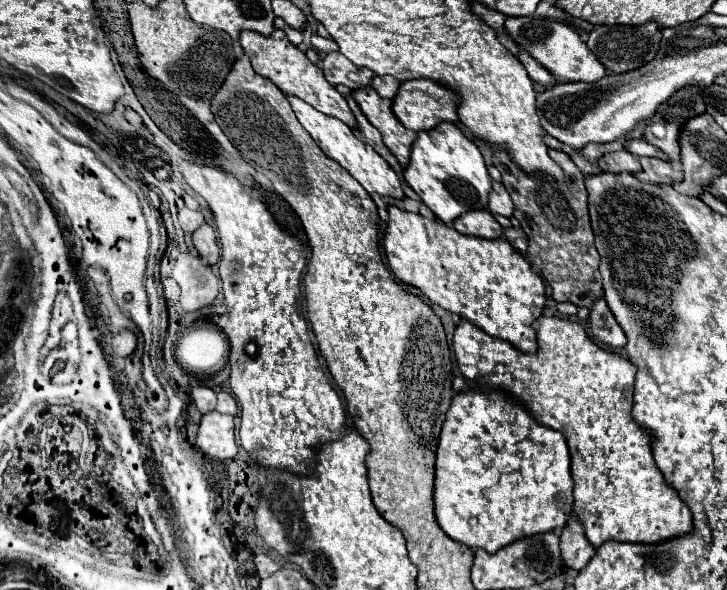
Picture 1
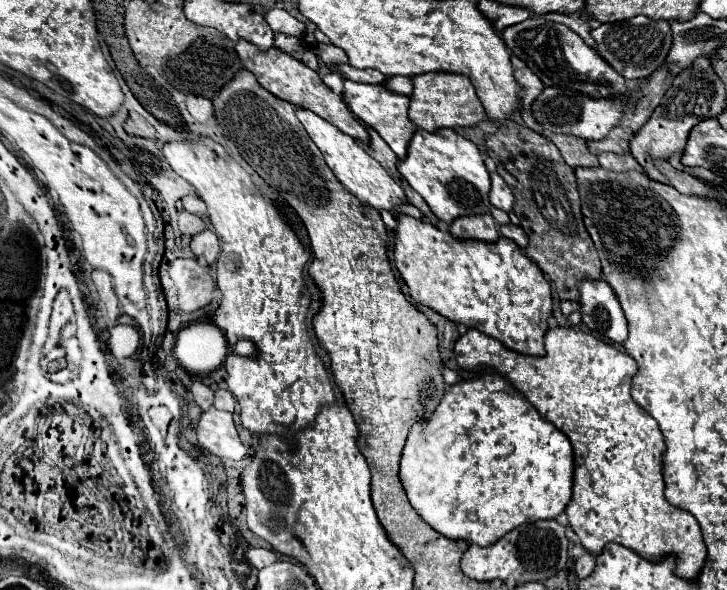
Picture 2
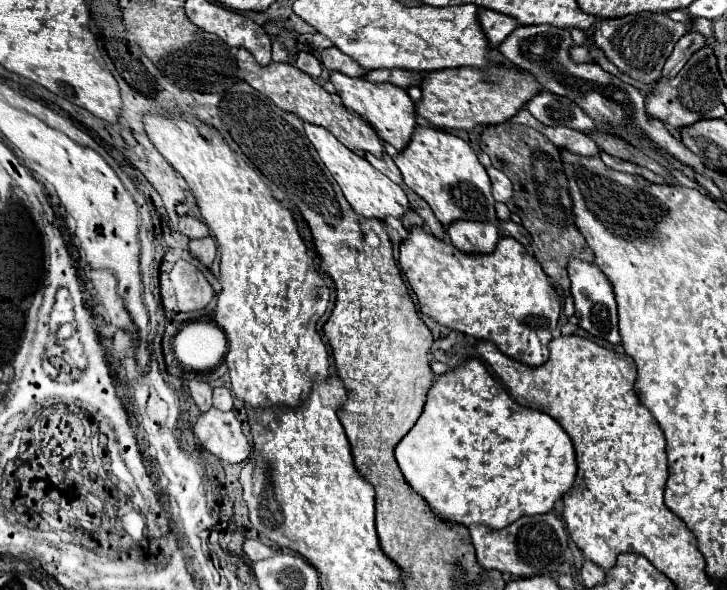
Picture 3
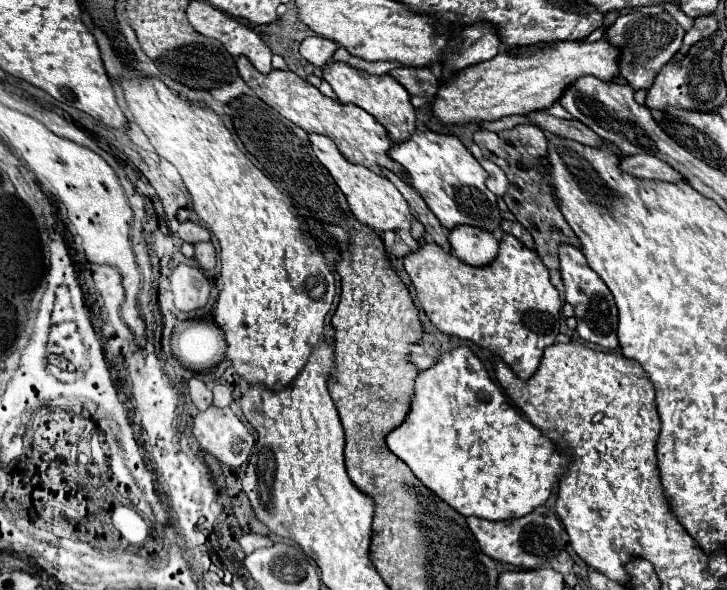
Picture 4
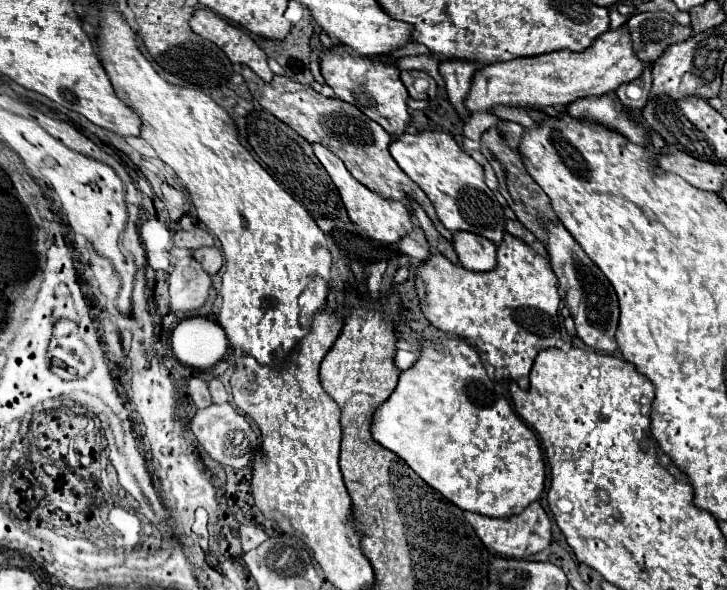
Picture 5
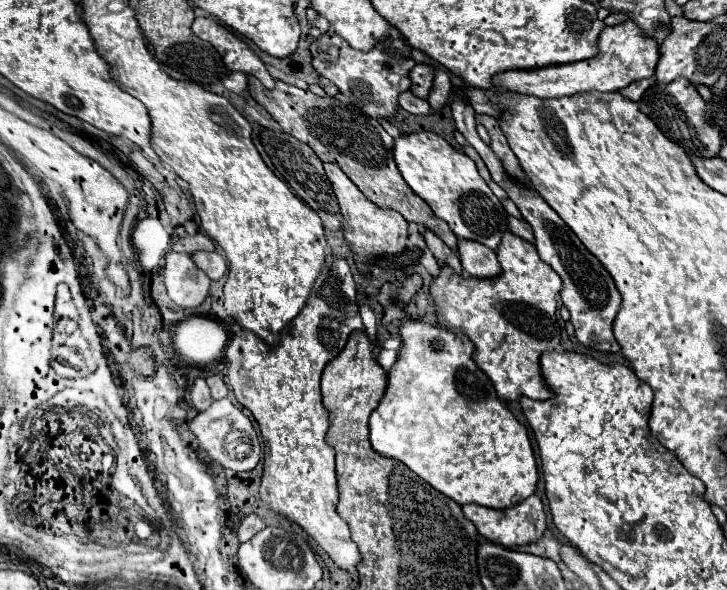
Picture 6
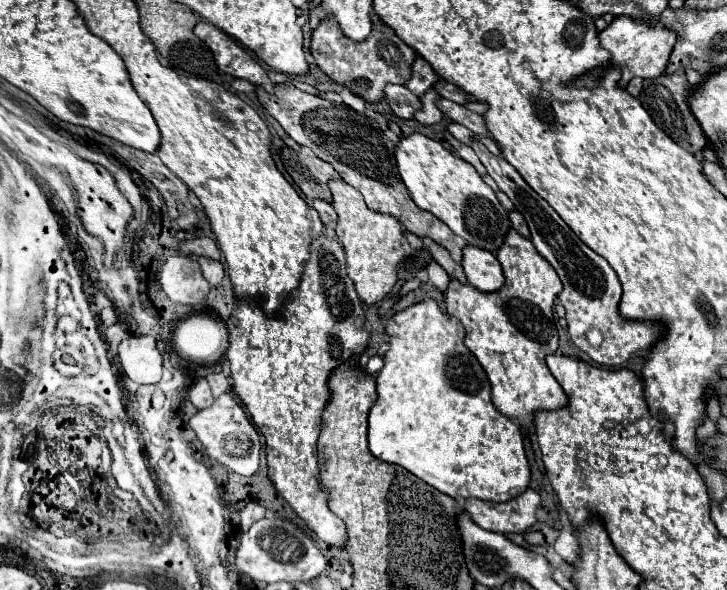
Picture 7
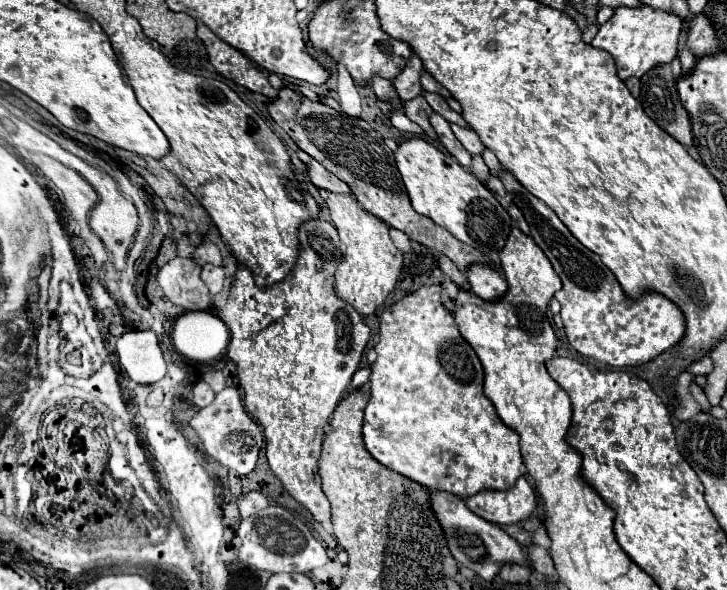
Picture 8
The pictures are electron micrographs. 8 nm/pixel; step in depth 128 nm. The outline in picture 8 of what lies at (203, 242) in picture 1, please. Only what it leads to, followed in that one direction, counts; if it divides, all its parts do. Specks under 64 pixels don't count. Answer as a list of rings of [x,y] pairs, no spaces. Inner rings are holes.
[[[206,264],[206,266],[202,266],[202,280],[208,286],[210,294],[218,294],[222,290],[222,284],[226,280],[226,274],[224,274],[222,266]]]

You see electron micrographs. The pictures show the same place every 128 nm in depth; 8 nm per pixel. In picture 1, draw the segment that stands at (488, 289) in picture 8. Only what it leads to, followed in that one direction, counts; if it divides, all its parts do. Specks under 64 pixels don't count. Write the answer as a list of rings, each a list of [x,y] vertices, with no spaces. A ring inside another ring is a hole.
[[[470,210],[462,214],[454,222],[454,228],[460,234],[478,236],[478,238],[500,238],[502,236],[502,226],[496,222],[492,212],[488,210]]]

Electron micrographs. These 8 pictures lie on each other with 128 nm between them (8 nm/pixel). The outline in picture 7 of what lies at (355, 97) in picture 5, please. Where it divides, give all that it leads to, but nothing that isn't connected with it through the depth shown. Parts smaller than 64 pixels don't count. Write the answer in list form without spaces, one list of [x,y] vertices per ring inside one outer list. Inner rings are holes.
[[[326,18],[320,26],[312,32],[312,46],[310,52],[318,64],[318,68],[336,84],[346,86],[352,94],[364,98],[366,102],[380,102],[384,100],[386,84],[406,84],[412,76],[412,62],[416,58],[414,50],[404,44],[390,26],[376,20],[372,36],[364,42],[354,42],[342,36],[334,18]]]

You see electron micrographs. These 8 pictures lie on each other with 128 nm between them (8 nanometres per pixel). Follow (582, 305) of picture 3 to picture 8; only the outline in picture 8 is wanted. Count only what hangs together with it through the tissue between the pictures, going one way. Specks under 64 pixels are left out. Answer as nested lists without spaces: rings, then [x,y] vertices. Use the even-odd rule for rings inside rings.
[[[500,170],[492,172],[492,176],[504,184],[512,202],[522,210],[530,226],[530,236],[548,256],[564,284],[554,298],[562,306],[560,316],[564,330],[576,352],[618,368],[638,366],[672,348],[684,336],[684,316],[676,304],[660,294],[646,294],[642,300],[630,300],[620,288],[616,276],[612,276],[612,272],[602,264],[600,256],[584,248],[558,220],[556,212],[524,190],[512,172]]]

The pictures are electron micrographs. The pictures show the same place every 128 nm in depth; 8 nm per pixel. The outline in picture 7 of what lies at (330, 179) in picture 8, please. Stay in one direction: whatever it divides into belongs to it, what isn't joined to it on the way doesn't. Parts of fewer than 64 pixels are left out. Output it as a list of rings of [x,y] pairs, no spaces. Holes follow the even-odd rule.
[[[302,146],[300,152],[282,148],[280,158],[286,172],[292,176],[294,184],[304,192],[308,200],[332,200],[332,194],[328,192],[328,180],[336,176],[332,166],[316,158],[314,152],[310,152],[306,146]]]

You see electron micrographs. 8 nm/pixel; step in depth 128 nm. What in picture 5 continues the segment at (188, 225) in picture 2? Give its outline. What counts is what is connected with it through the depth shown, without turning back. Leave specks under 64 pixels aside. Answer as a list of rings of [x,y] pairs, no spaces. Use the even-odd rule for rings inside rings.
[[[194,226],[192,230],[178,230],[174,234],[174,244],[180,248],[190,248],[196,250],[200,246],[212,246],[214,238],[200,226]]]

